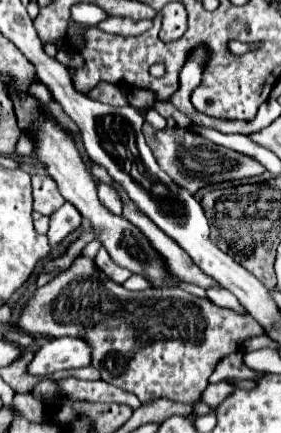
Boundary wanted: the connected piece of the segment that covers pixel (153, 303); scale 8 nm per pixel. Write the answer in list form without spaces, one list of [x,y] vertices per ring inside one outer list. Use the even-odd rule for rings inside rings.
[[[87,257],[77,259],[67,271],[57,275],[55,281],[33,293],[19,317],[19,327],[29,333],[43,333],[51,337],[81,337],[93,349],[91,365],[101,373],[101,379],[109,385],[135,393],[141,403],[149,401],[151,397],[169,397],[181,403],[197,401],[207,385],[207,377],[215,371],[217,361],[237,351],[237,343],[241,349],[243,339],[261,335],[261,325],[257,325],[253,317],[223,309],[213,301],[199,299],[183,289],[127,291],[107,279],[93,265],[93,259]],[[91,327],[105,327],[111,329],[111,333],[83,333]]]

